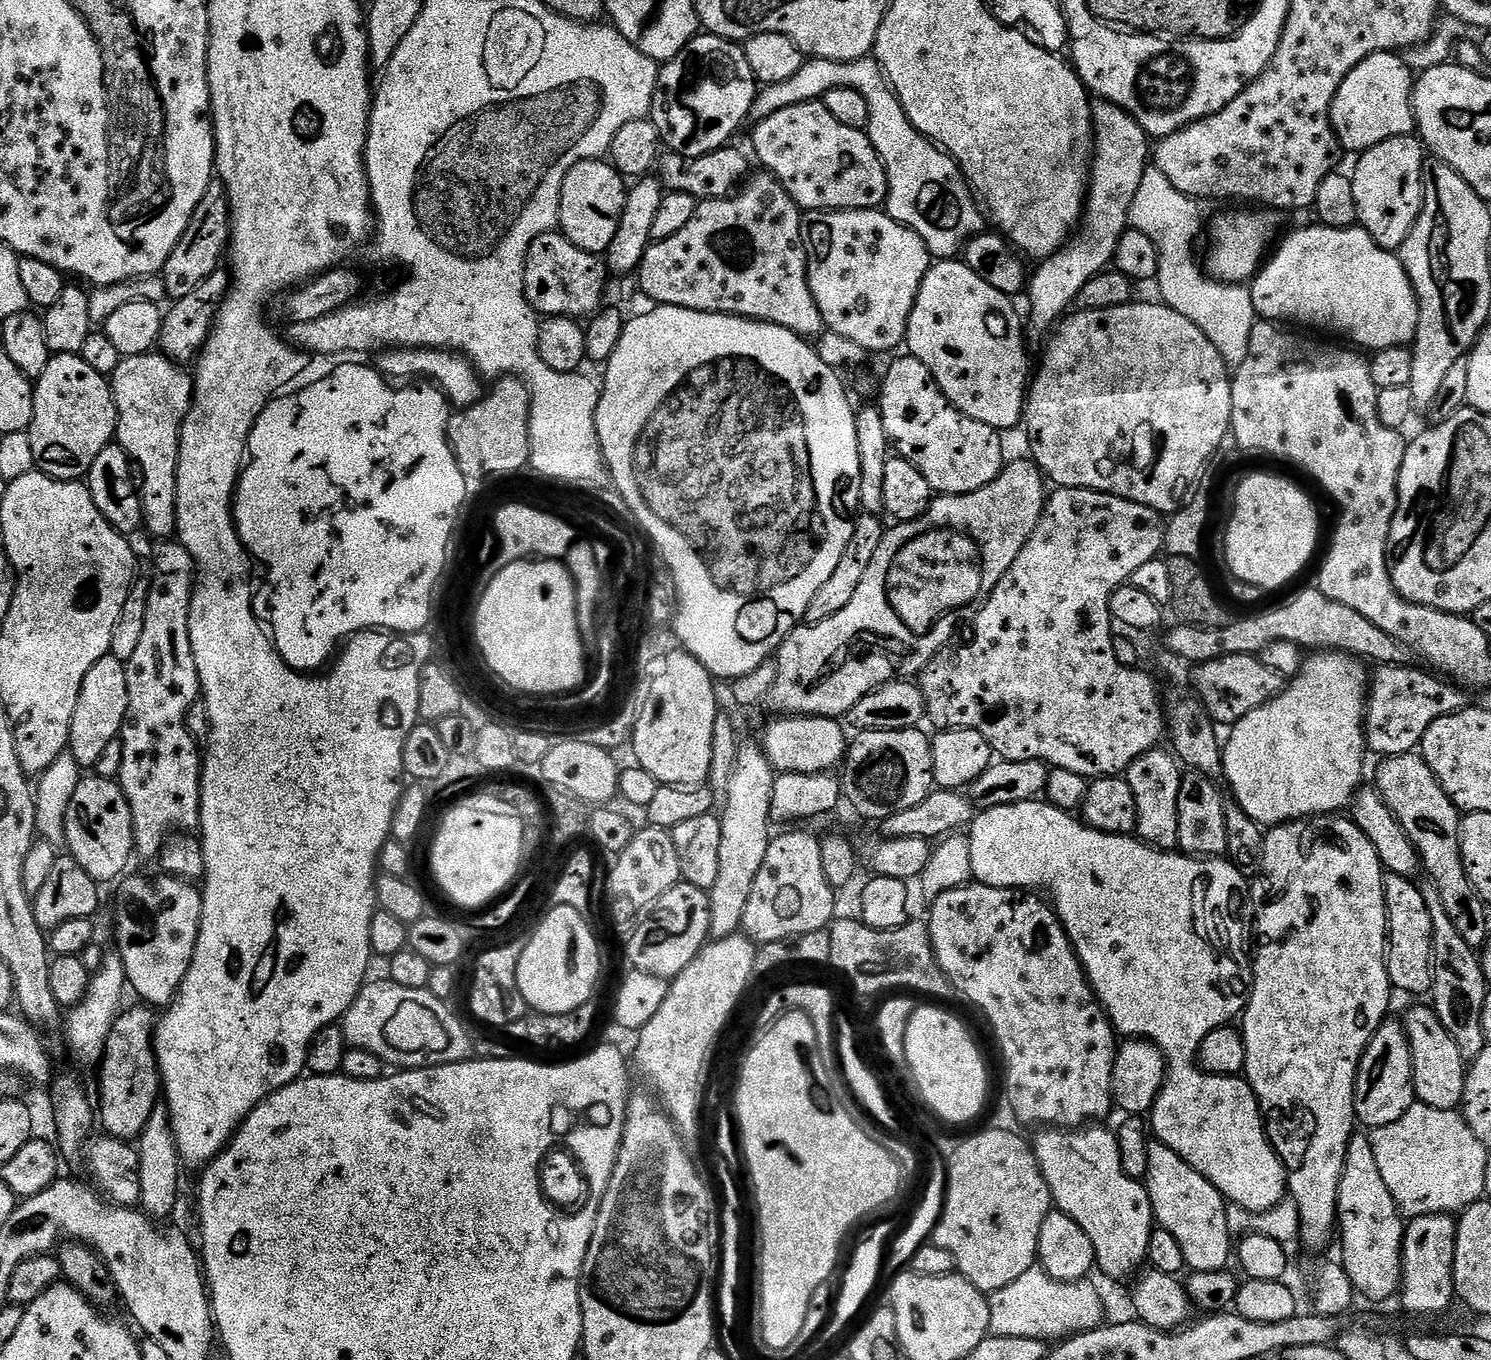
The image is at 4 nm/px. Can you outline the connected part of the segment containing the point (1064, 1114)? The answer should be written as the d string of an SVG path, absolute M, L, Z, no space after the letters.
M969 882L962 888L946 890L946 894L935 897L931 901L932 909L926 915L928 933L932 949L936 955L936 962L941 973L948 979L957 993L964 995L976 1008L984 1011L992 1032L996 1035L996 1044L1004 1055L1004 1084L1008 1087L1008 1104L1012 1112L1024 1124L1040 1124L1036 1126L1051 1126L1053 1128L1067 1128L1069 1130L1081 1126L1100 1122L1108 1111L1113 1111L1112 1102L1112 1071L1116 1061L1116 1049L1118 1047L1118 1033L1108 1020L1104 1008L1096 998L1096 992L1090 986L1088 976L1080 965L1080 959L1076 956L1076 949L1072 947L1068 936L1064 933L1064 927L1055 911L1047 903L1039 900L1039 895L1019 888L995 888L985 884Z

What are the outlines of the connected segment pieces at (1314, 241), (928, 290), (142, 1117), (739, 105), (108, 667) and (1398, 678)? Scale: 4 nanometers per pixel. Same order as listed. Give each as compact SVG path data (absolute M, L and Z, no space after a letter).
M1315 227L1300 228L1290 233L1280 245L1277 243L1276 253L1274 248L1256 275L1251 277L1250 291L1257 317L1268 322L1289 320L1304 328L1333 332L1336 336L1345 336L1349 340L1345 341L1357 349L1368 348L1369 353L1411 345L1416 339L1420 307L1414 286L1399 255L1378 246L1362 227Z
M953 258L950 260L936 260L932 267L922 278L922 286L916 295L914 302L914 310L908 319L908 335L906 337L906 348L911 355L918 358L918 362L922 362L926 366L926 370L930 370L930 374L936 379L936 384L942 390L942 394L946 394L946 398L958 409L962 410L962 414L966 414L970 418L974 418L978 422L986 422L986 426L997 430L1005 430L1004 428L1012 428L1021 423L1024 418L1024 405L1026 403L1026 393L1030 383L1030 368L1028 372L1028 352L1024 349L1024 336L1026 337L1026 328L1022 323L1022 316L1016 313L1013 297L1002 294L1002 290L994 290L994 286L989 286L987 282L982 282L982 278L978 278L978 274L974 274L974 270L970 270L970 266L966 266L963 259Z
M139 1006L121 1011L116 1017L114 1026L106 1038L104 1056L98 1065L100 1071L100 1104L98 1100L98 1120L104 1123L103 1131L116 1140L135 1142L140 1139L142 1130L146 1130L146 1122L150 1122L150 1114L154 1114L156 1105L162 1096L160 1083L160 1067L156 1064L154 1047L154 1015L148 1006Z
M698 34L672 60L663 61L650 119L658 126L663 147L698 158L725 147L752 115L758 82L743 47L735 40Z
M109 654L94 662L94 666L90 666L90 674L86 674L82 682L78 706L74 706L74 718L68 739L68 748L72 757L80 763L81 769L95 769L98 758L102 758L106 746L110 746L110 742L119 737L129 702L128 669L125 661Z
M1386 664L1371 673L1364 705L1364 738L1367 751L1377 752L1377 757L1416 752L1426 730L1438 718L1469 707L1470 700L1464 697L1467 695L1454 684L1423 667L1412 667Z

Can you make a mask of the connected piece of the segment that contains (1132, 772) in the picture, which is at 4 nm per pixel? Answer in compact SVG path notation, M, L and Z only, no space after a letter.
M1163 747L1153 748L1128 767L1126 779L1130 791L1134 793L1135 835L1154 848L1175 849L1178 845L1178 790L1182 779L1179 759Z

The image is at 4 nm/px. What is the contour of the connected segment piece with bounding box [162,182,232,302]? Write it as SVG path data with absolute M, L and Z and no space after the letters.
M214 182L202 194L202 202L194 210L194 218L190 218L190 226L186 226L186 234L178 238L178 246L166 258L166 266L162 273L164 285L168 291L168 300L186 298L201 282L206 282L210 274L214 274L221 267L220 259L225 259L230 248L230 221L232 212L228 209L228 192L224 185Z

